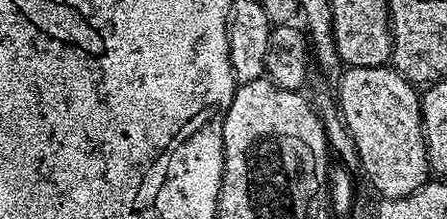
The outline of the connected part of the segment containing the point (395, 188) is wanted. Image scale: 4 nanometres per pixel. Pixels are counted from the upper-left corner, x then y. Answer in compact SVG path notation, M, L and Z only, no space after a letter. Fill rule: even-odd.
M390 66L346 68L341 80L337 81L336 88L338 88L336 103L346 128L355 140L362 163L361 171L370 179L370 184L379 192L379 197L387 200L404 198L427 183L431 171L422 129L422 102L419 89Z

